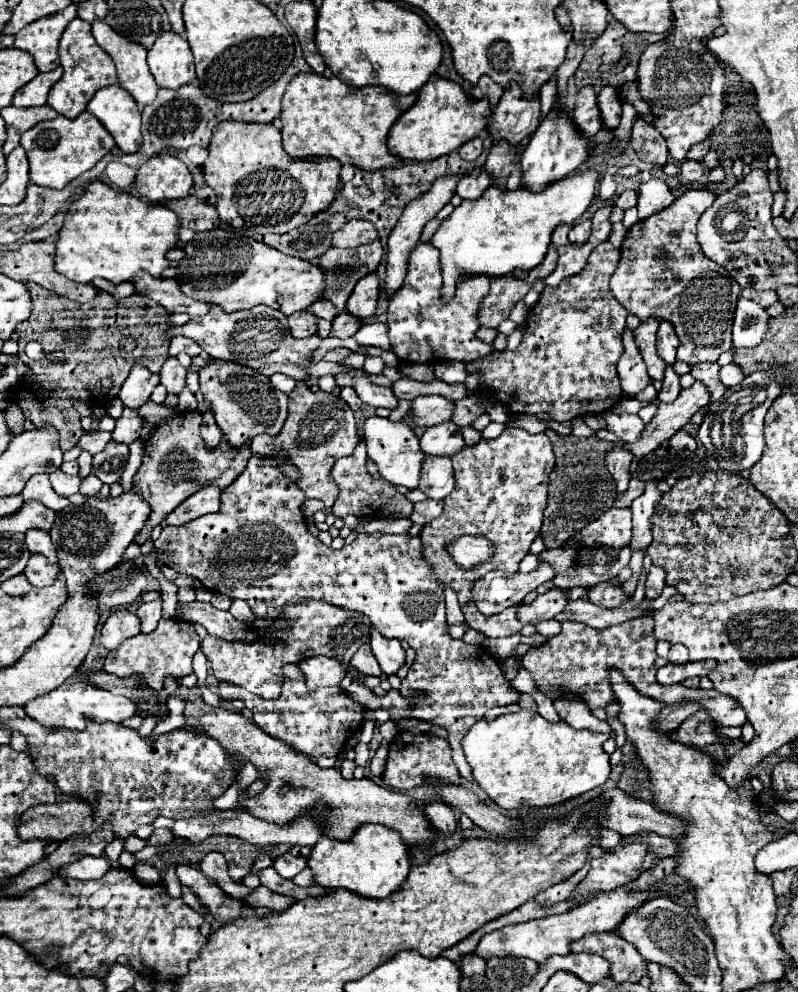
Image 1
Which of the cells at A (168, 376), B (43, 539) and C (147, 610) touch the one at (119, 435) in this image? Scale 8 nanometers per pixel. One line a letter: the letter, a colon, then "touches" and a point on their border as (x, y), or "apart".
A: apart
B: apart
C: apart

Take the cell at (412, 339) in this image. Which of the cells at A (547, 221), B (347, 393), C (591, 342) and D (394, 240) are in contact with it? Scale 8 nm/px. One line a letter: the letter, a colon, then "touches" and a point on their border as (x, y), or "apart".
A: touches (457, 277)
B: apart
C: touches (479, 358)
D: touches (406, 268)

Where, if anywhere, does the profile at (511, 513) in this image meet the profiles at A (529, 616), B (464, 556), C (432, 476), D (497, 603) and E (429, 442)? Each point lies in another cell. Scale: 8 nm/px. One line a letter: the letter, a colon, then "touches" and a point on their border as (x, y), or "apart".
A: touches (517, 614)
B: touches (477, 563)
C: touches (453, 476)
D: touches (482, 576)
E: touches (458, 450)

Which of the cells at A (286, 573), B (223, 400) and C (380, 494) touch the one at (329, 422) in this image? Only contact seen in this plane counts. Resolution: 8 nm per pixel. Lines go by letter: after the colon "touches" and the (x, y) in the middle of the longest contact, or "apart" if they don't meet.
A: touches (302, 490)
B: touches (282, 424)
C: touches (332, 480)

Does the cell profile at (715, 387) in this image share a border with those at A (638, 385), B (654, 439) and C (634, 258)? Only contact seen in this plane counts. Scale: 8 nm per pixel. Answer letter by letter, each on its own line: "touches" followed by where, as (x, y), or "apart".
A: apart
B: touches (705, 386)
C: touches (704, 362)

